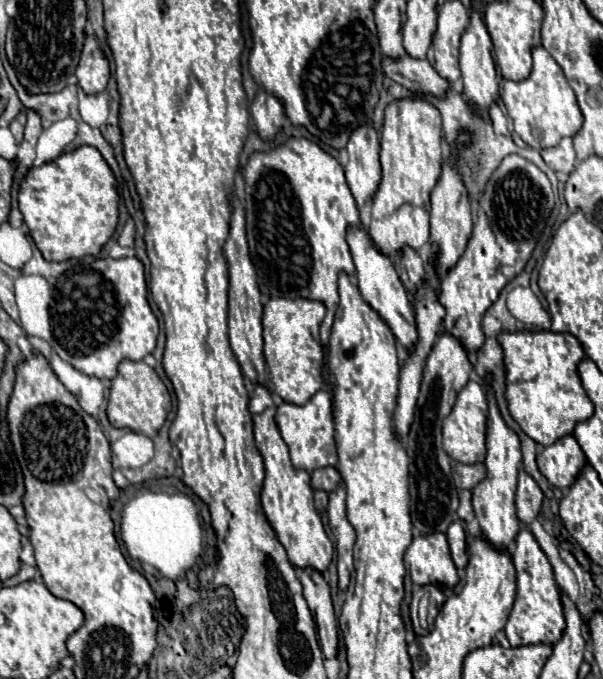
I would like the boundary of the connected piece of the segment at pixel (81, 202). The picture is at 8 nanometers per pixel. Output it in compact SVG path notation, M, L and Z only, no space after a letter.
M80 146L72 152L60 154L56 160L50 160L38 168L30 168L24 176L18 190L18 206L24 216L24 222L30 228L30 236L36 248L42 252L44 260L64 262L70 258L96 256L106 240L114 234L118 224L118 192L116 180L102 154L92 146Z

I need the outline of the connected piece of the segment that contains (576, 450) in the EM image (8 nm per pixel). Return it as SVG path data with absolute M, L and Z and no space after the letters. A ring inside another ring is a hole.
M564 436L536 456L540 472L552 486L568 488L586 464L586 456L574 436Z

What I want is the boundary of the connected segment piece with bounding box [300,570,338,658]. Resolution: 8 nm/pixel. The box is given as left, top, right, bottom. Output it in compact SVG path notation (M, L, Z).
M302 570L300 582L304 586L304 598L314 614L316 628L318 628L318 642L324 652L324 658L338 656L338 628L336 616L330 598L330 586L316 570Z

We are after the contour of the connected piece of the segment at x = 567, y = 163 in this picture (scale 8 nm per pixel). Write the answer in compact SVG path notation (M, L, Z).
M562 138L558 146L544 148L544 150L540 150L540 154L552 170L560 170L564 174L570 174L576 166L576 152L572 148L572 138Z

